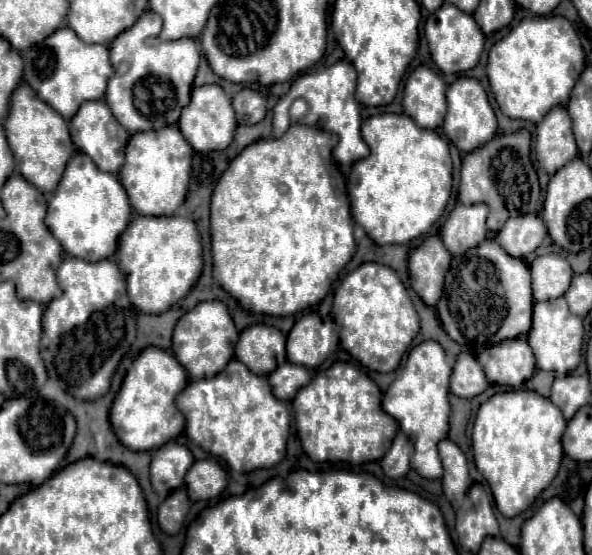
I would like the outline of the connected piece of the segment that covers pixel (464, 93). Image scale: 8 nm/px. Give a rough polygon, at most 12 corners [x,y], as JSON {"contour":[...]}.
{"contour":[[477,79],[447,89],[443,133],[471,153],[495,137],[497,117]]}

